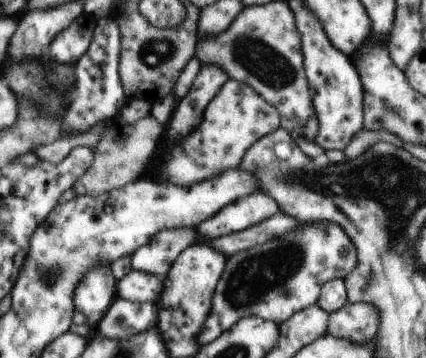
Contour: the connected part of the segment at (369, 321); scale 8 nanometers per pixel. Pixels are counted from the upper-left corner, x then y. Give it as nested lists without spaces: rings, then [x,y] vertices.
[[[346,304],[338,312],[330,314],[328,332],[340,339],[368,342],[374,338],[380,324],[380,316],[372,304]]]

